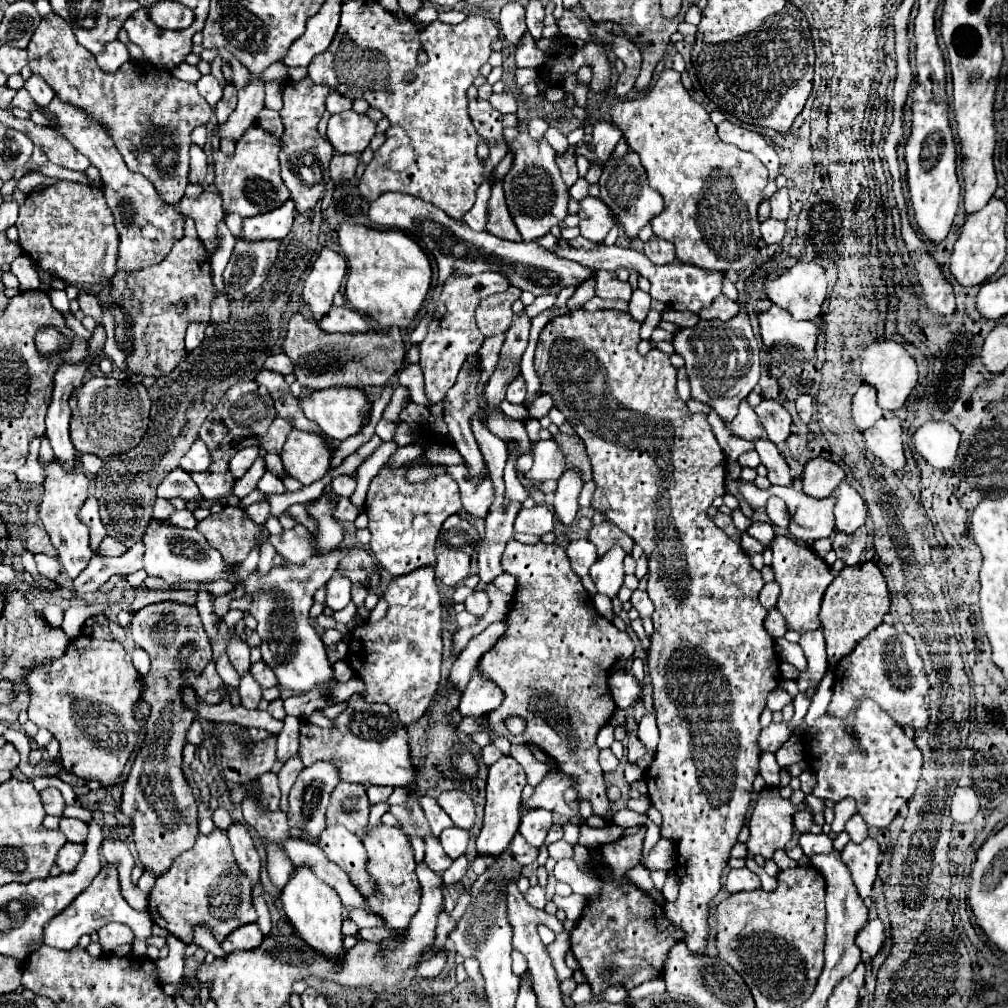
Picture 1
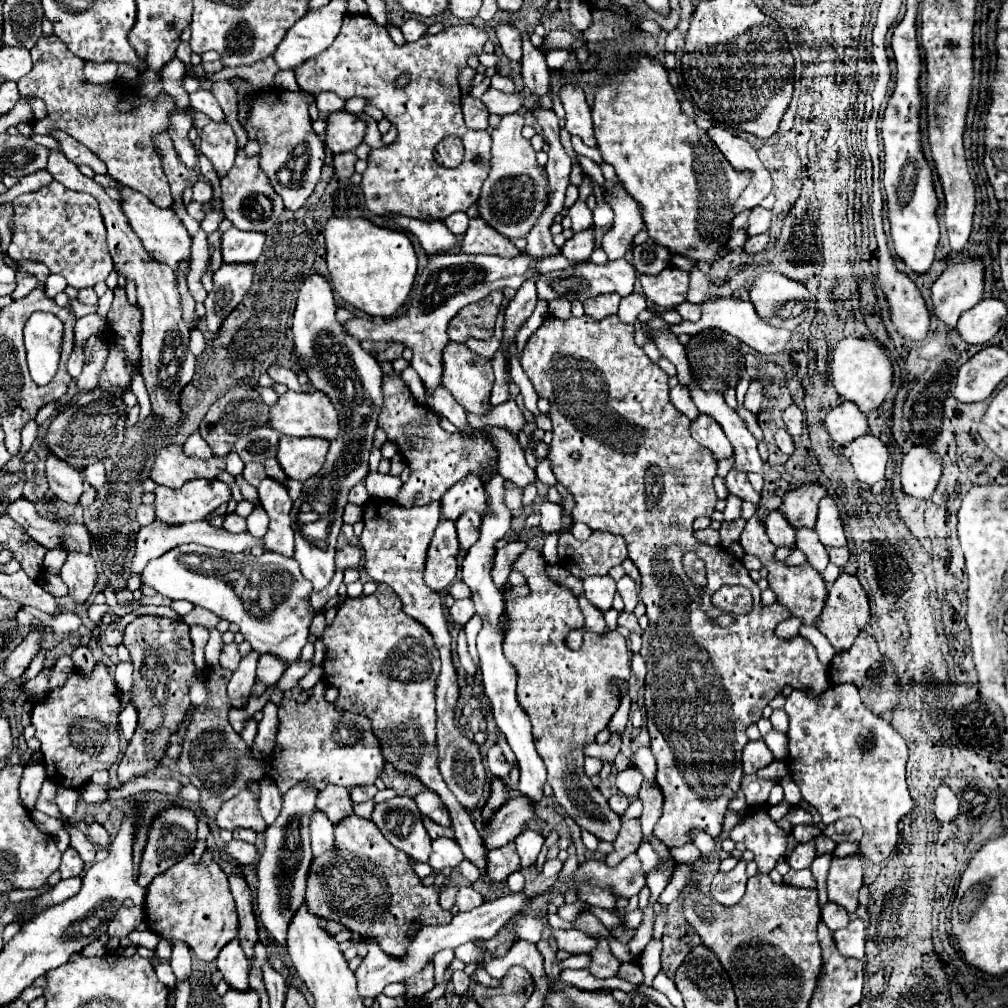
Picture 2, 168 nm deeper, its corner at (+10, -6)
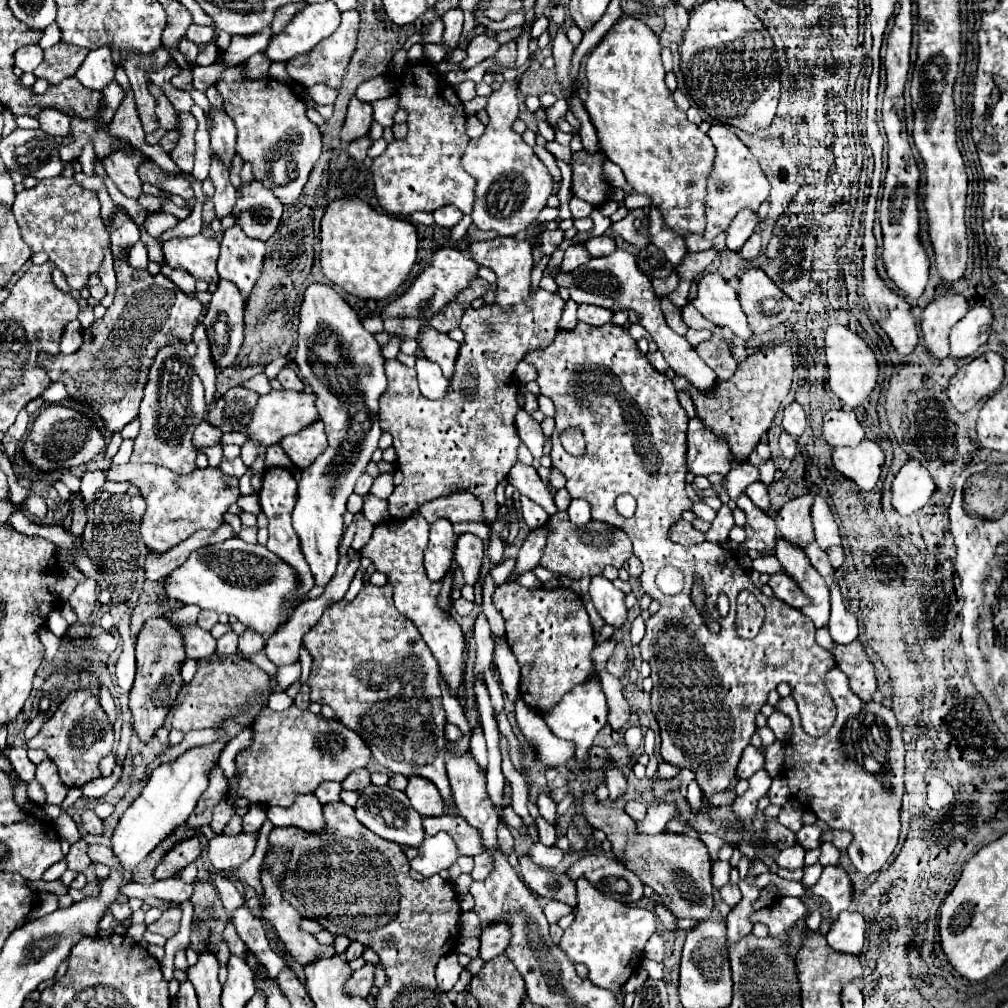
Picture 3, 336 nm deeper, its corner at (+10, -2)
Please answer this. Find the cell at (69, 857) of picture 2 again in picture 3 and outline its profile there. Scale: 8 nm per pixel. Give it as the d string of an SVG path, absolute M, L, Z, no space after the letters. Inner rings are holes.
M78 840L76 844L72 844L72 846L70 846L70 852L66 854L68 870L84 872L84 870L90 866L90 858L88 858L86 850L88 850L88 844L86 844L84 840Z

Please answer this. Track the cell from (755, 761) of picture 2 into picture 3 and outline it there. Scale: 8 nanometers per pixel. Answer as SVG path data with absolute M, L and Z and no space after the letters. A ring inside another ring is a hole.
M748 744L748 748L744 748L744 752L742 752L742 760L736 770L738 778L750 778L754 772L758 772L764 766L764 760L766 760L766 756L764 756L762 748L754 748L752 744Z

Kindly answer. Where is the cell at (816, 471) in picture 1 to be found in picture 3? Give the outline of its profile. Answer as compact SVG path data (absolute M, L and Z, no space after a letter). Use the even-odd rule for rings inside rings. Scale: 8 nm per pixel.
M814 494L798 496L798 498L786 502L776 516L780 536L802 548L814 540L812 514L810 514L812 500L814 500Z

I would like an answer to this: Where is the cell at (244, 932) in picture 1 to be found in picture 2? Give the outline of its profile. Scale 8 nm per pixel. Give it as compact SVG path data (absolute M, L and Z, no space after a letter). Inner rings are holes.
M236 940L228 942L224 946L224 950L220 950L218 958L216 958L218 970L224 974L224 980L228 982L230 988L240 990L240 992L248 992L250 984L248 984L248 960L244 956L244 950L240 948L240 944L236 944Z

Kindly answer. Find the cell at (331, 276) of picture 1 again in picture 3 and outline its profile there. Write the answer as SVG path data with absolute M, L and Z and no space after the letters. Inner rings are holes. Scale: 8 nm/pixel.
M310 284L300 308L296 364L300 376L316 394L316 408L328 434L328 448L310 468L302 470L292 526L318 586L326 586L336 572L346 500L354 492L356 480L366 472L382 436L378 426L378 398L386 390L384 362L380 346L360 324L356 310L332 286Z

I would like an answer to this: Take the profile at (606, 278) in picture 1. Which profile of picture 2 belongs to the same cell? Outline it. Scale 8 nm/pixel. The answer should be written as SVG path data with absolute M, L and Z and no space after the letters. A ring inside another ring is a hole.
M612 294L612 296L596 296L596 298L584 302L584 314L590 316L592 320L602 320L606 316L616 314L618 304L620 304L620 296L616 296L616 294Z

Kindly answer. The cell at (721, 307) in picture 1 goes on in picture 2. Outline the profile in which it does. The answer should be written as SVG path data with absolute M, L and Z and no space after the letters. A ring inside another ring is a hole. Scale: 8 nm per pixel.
M696 266L690 272L690 288L688 288L688 302L702 304L708 294L708 278L702 274L702 270Z

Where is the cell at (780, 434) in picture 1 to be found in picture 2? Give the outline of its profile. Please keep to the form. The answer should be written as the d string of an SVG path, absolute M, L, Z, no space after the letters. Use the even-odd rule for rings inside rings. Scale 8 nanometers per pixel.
M786 430L776 432L776 446L788 456L794 452L794 442L792 442L792 438L790 438L790 434Z

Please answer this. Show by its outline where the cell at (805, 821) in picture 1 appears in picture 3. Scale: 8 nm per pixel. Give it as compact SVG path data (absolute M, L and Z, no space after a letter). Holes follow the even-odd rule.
M810 824L810 826L802 826L802 830L796 832L796 838L804 850L810 850L810 848L820 846L820 834L822 834L822 830L816 824Z

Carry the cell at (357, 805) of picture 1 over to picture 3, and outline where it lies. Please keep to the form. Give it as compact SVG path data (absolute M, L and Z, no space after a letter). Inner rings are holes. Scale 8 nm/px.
M324 782L316 788L314 796L320 800L320 804L332 804L340 802L340 790L342 790L340 782Z

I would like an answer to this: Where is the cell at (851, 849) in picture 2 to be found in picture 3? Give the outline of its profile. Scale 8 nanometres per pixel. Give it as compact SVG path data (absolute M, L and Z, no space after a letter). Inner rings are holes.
M824 842L822 846L822 854L820 854L820 864L822 866L826 866L826 864L836 864L838 860L840 860L840 850L834 846L834 844L830 844L830 842Z

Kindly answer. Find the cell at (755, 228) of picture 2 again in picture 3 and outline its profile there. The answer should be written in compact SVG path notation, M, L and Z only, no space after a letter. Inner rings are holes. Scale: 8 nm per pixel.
M740 210L738 216L732 220L732 224L728 226L726 248L730 248L730 250L740 250L740 248L744 246L744 242L752 236L752 232L756 230L758 224L760 224L758 212Z

